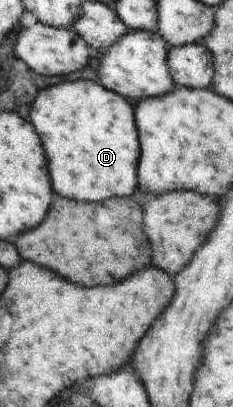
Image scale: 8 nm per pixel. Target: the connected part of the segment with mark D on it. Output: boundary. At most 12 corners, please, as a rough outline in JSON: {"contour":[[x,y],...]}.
{"contour":[[91,80],[36,92],[28,120],[54,194],[138,192],[122,95]]}

